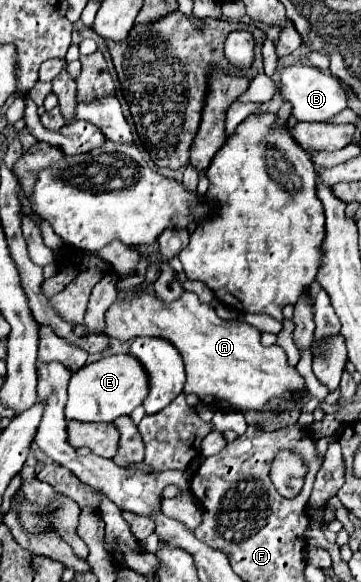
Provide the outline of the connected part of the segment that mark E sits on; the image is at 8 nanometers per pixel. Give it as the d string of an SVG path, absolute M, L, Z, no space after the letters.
M110 355L94 363L84 365L80 371L72 373L68 385L66 419L68 421L102 421L110 423L122 415L130 415L148 395L148 375L140 367L138 359L132 355Z

